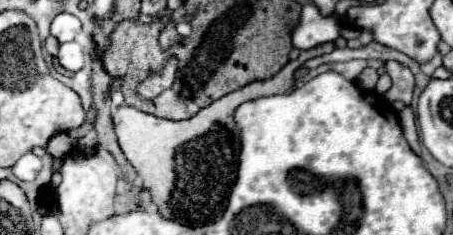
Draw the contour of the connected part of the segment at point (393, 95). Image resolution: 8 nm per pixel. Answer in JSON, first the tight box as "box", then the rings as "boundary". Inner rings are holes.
{"box":[383,62,415,104],"boundary":[[[385,62],[385,70],[393,80],[393,86],[383,94],[387,102],[403,102],[403,104],[411,104],[411,96],[413,96],[413,88],[415,88],[415,78],[413,72],[399,62]]]}

